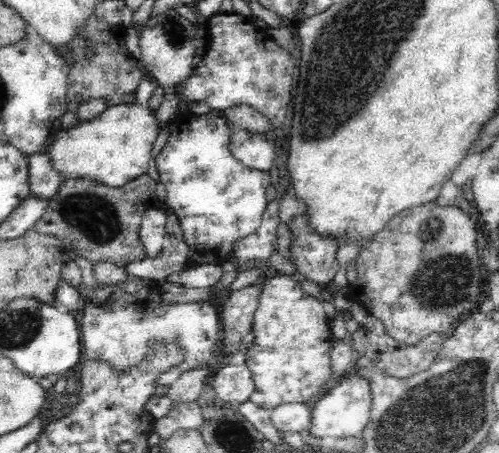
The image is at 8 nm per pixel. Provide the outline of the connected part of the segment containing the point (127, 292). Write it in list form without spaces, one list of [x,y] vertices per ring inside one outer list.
[[[127,275],[121,284],[101,285],[94,289],[84,290],[84,300],[80,306],[83,310],[81,318],[82,358],[110,361],[116,369],[127,369],[141,360],[148,352],[148,345],[163,341],[179,343],[185,349],[185,360],[171,367],[171,370],[159,375],[158,384],[173,384],[182,372],[196,369],[200,364],[209,363],[220,345],[221,330],[217,320],[217,312],[209,300],[194,302],[177,302],[174,304],[161,303],[161,283]]]

